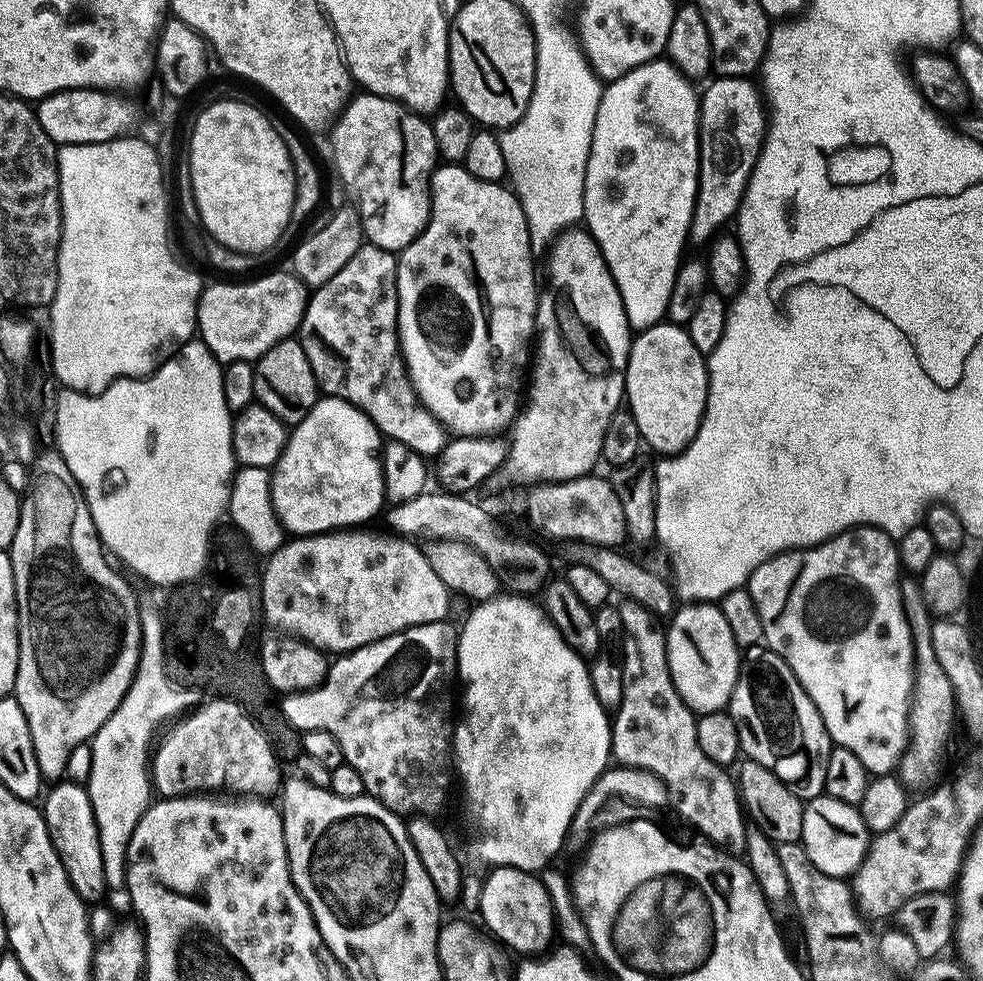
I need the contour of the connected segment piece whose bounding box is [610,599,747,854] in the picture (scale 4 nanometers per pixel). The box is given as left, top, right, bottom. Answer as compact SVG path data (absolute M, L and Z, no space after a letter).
M625 599L623 603L619 605L620 632L622 637L624 636L624 660L619 661L622 698L610 720L612 725L611 759L617 765L641 768L654 774L664 785L667 803L670 806L672 803L673 810L690 827L697 828L708 839L705 841L716 846L723 846L736 854L743 853L747 842L746 813L740 803L733 773L725 765L710 762L710 758L702 754L702 746L698 746L698 730L696 729L698 716L686 706L686 702L682 702L674 686L674 678L670 674L668 665L668 642L665 633L661 629L660 632L656 629L657 621L641 604L629 599Z

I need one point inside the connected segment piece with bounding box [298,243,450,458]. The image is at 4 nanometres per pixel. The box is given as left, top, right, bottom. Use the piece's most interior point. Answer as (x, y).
(349, 330)

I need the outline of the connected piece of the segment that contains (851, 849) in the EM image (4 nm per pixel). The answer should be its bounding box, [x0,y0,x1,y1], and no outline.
[800,794,870,878]

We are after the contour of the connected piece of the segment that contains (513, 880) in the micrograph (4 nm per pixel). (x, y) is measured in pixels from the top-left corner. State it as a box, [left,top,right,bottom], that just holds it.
[480,866,554,954]

